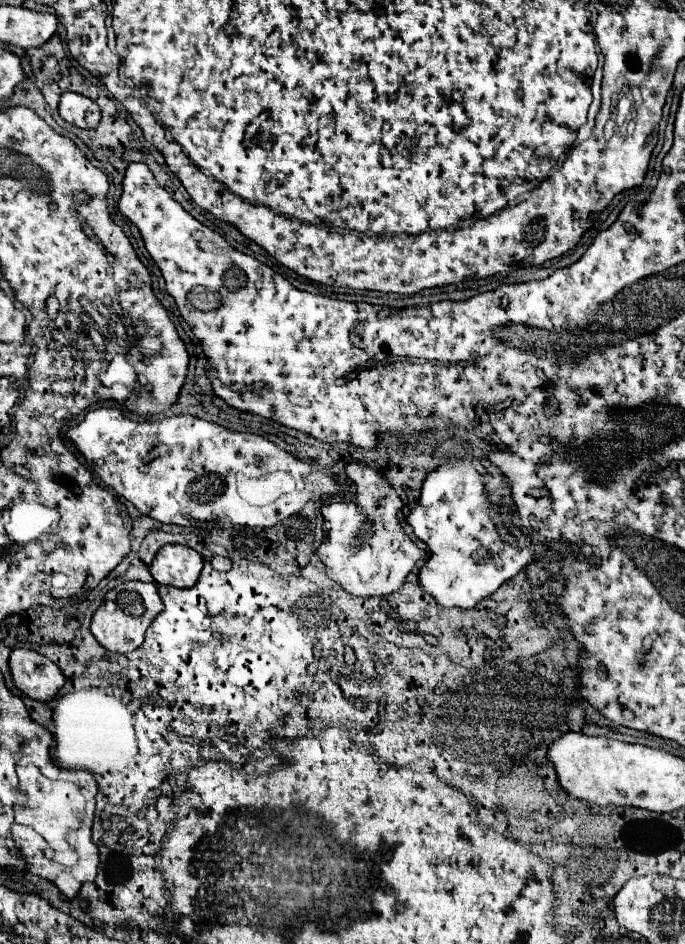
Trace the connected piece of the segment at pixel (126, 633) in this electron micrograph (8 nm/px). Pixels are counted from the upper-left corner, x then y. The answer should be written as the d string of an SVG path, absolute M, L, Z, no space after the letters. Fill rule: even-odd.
M123 582L119 586L115 586L113 590L109 590L105 594L105 600L101 602L101 606L97 608L97 612L93 614L91 620L91 634L95 636L95 640L111 650L111 652L119 652L119 654L127 654L133 652L135 648L141 646L145 630L149 628L149 624L153 622L153 618L163 610L163 602L157 594L157 586L151 582Z

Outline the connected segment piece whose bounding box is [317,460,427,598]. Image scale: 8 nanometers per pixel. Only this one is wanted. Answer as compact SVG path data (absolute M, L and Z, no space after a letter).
M351 460L347 474L357 484L357 494L347 504L323 506L325 540L317 556L325 562L327 574L353 596L389 596L403 588L413 566L427 554L417 548L397 520L403 500L383 474L367 464Z

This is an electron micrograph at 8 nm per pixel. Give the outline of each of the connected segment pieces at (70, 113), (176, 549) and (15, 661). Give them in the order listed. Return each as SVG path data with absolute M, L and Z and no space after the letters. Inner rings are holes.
M65 92L59 102L59 114L63 120L77 128L97 128L101 122L99 106L83 94Z
M167 544L155 554L149 570L157 584L191 588L203 570L203 556L189 546Z
M15 648L9 658L15 686L33 700L49 702L65 684L65 674L49 658L29 648Z

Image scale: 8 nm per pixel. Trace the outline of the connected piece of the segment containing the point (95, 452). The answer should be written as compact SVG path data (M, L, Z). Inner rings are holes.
M101 406L89 410L83 422L69 428L67 438L77 446L87 464L93 466L105 486L133 502L141 514L165 524L191 526L191 520L229 518L229 522L237 526L269 528L297 514L310 500L317 501L341 492L341 486L333 478L313 470L307 462L281 450L267 438L251 432L233 432L189 414L155 418L149 424L139 424L125 418L117 408ZM241 474L245 474L245 488L239 486Z

